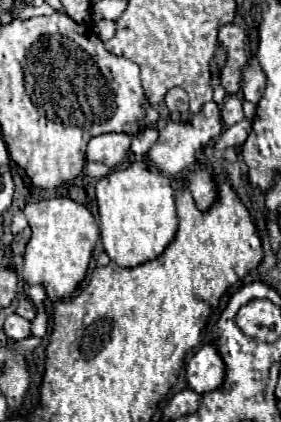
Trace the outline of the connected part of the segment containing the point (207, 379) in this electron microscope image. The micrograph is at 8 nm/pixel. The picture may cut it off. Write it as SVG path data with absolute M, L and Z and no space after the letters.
M203 346L187 364L189 388L203 394L217 390L225 382L225 362L217 346Z

